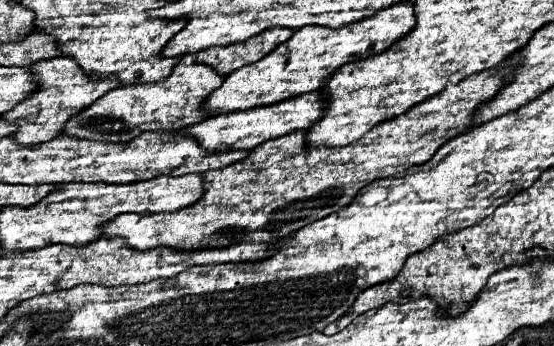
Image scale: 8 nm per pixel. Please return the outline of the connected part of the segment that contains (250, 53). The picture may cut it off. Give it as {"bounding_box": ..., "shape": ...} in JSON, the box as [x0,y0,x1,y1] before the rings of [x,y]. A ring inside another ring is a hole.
{"bounding_box":[195,27,295,75],"shape":[[[271,27],[265,29],[259,35],[253,35],[251,39],[237,43],[237,45],[225,45],[225,47],[209,47],[195,55],[197,63],[205,63],[213,67],[219,75],[229,75],[237,71],[239,67],[245,67],[249,63],[255,63],[269,55],[279,43],[285,43],[295,31],[287,27]]]}

